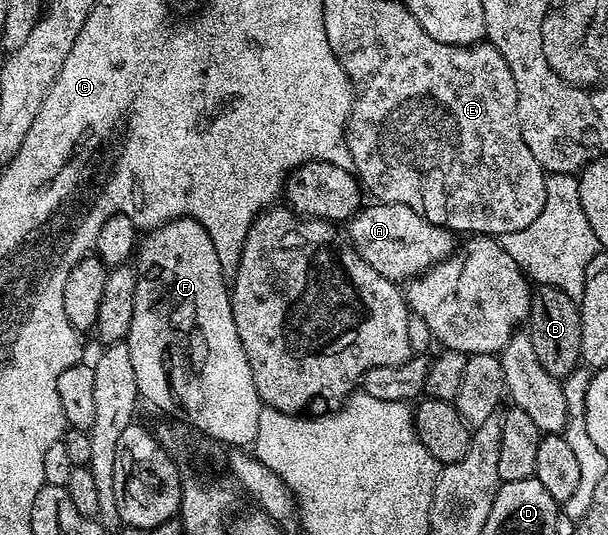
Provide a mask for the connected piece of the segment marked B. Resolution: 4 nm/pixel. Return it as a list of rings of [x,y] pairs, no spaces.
[[[539,286],[530,301],[528,334],[532,349],[536,349],[536,361],[548,369],[556,380],[565,380],[582,363],[582,312],[579,300],[568,297],[556,287]]]

